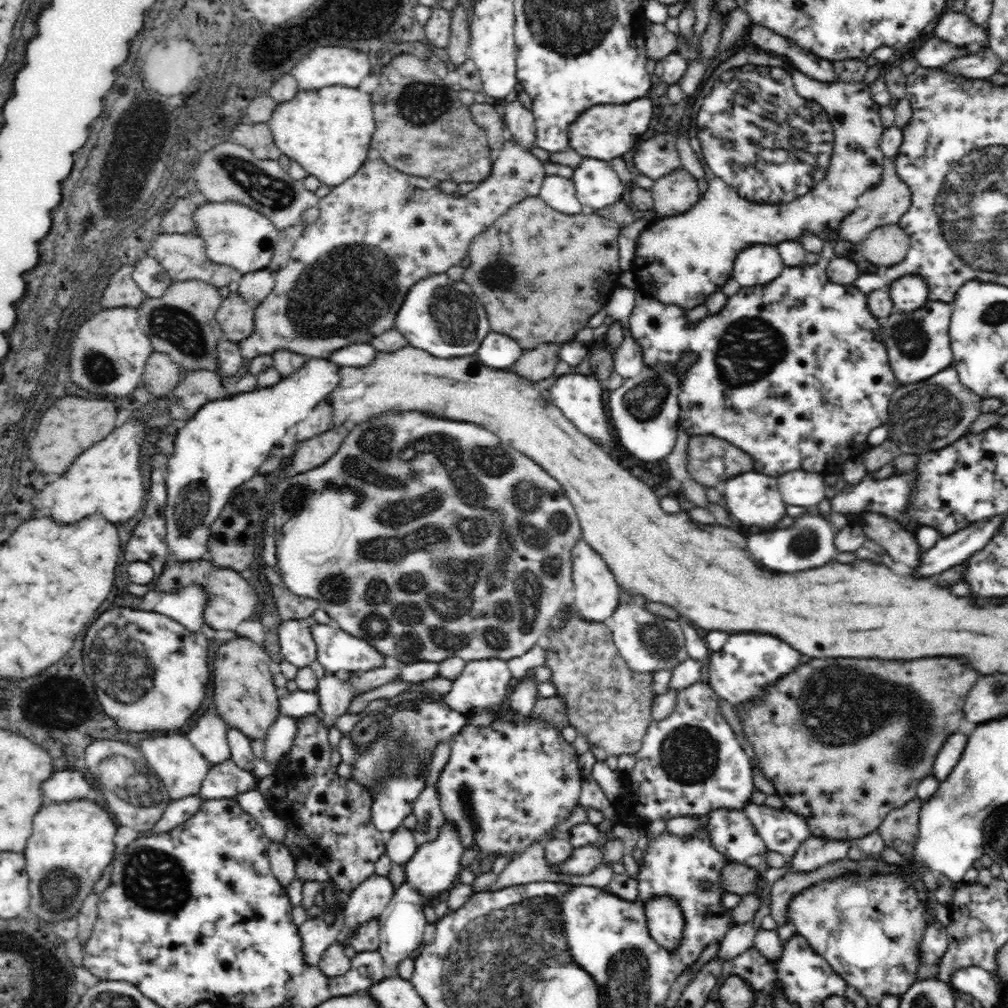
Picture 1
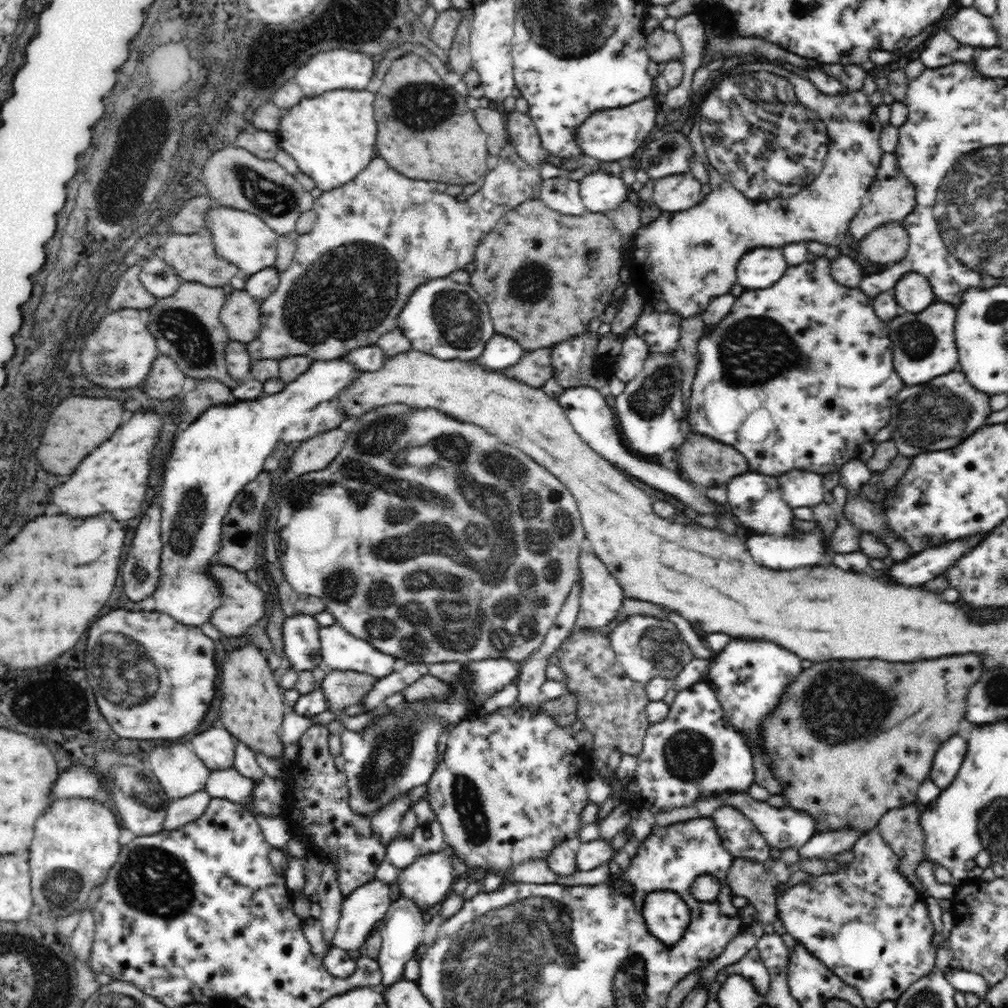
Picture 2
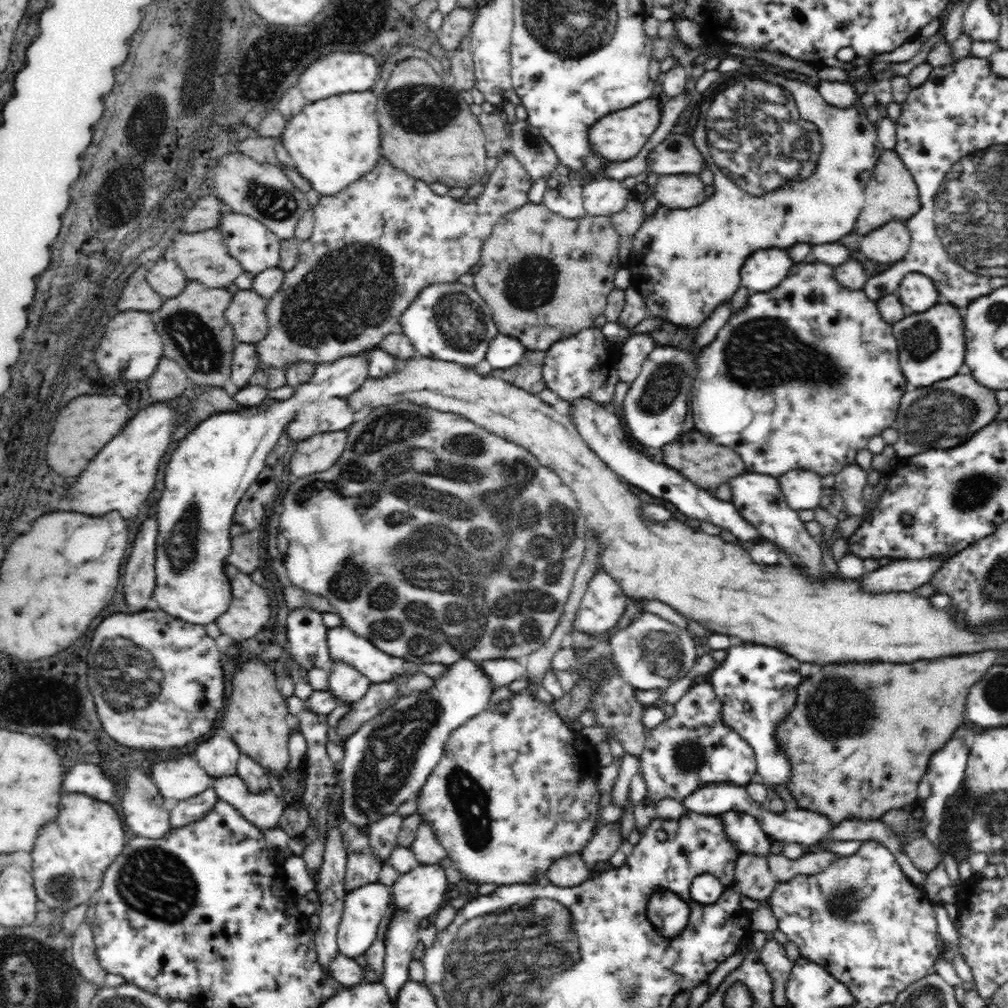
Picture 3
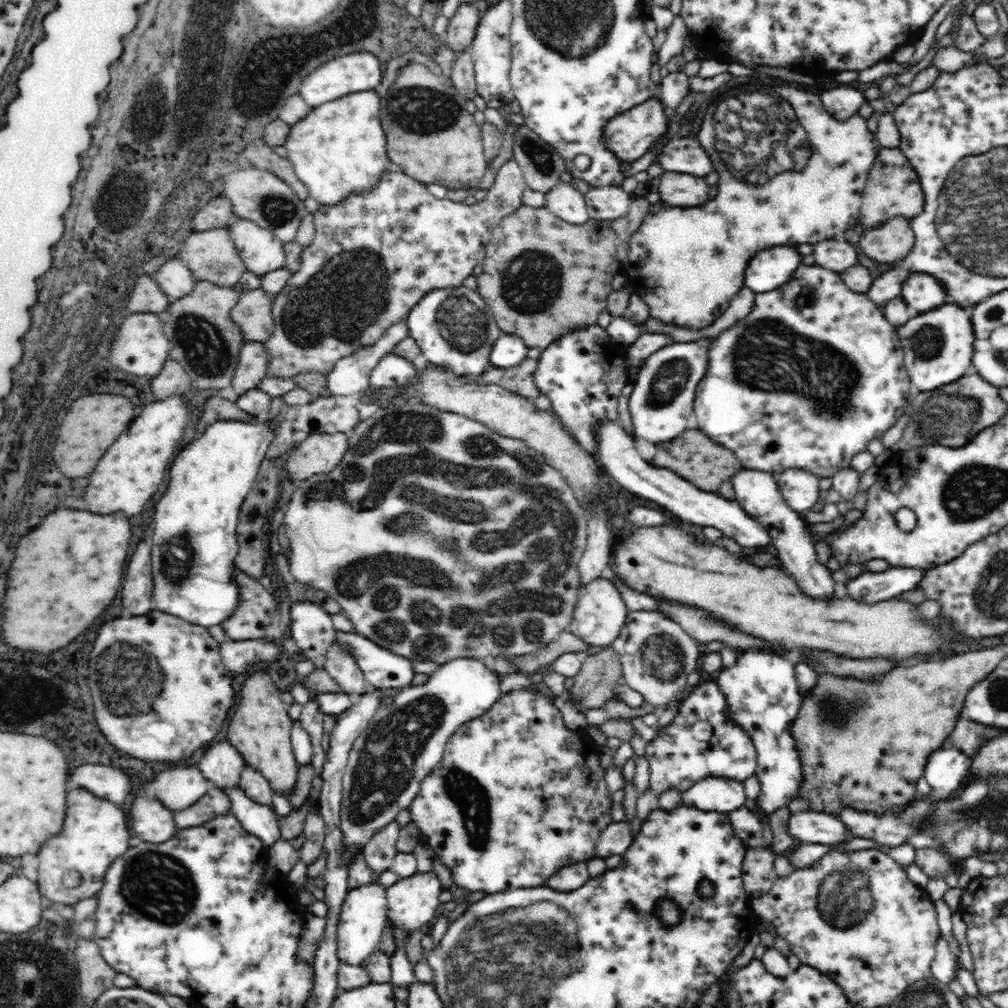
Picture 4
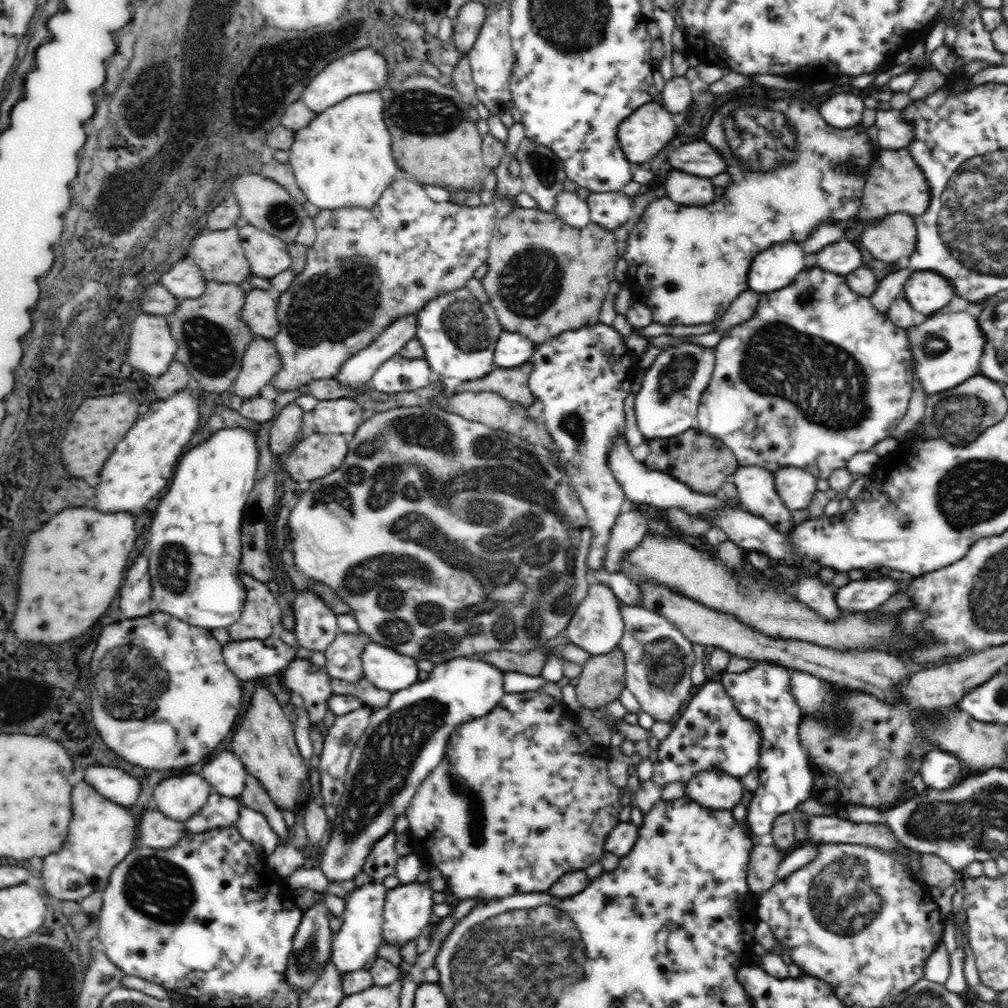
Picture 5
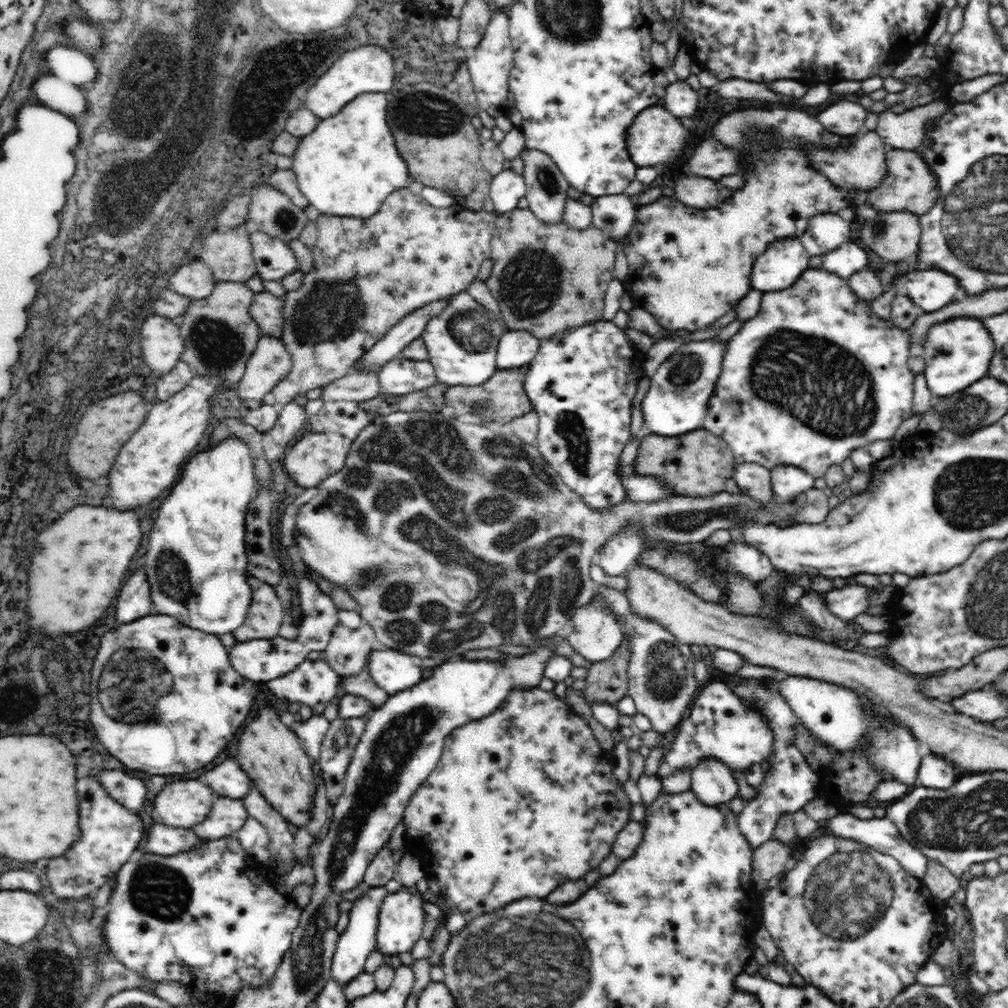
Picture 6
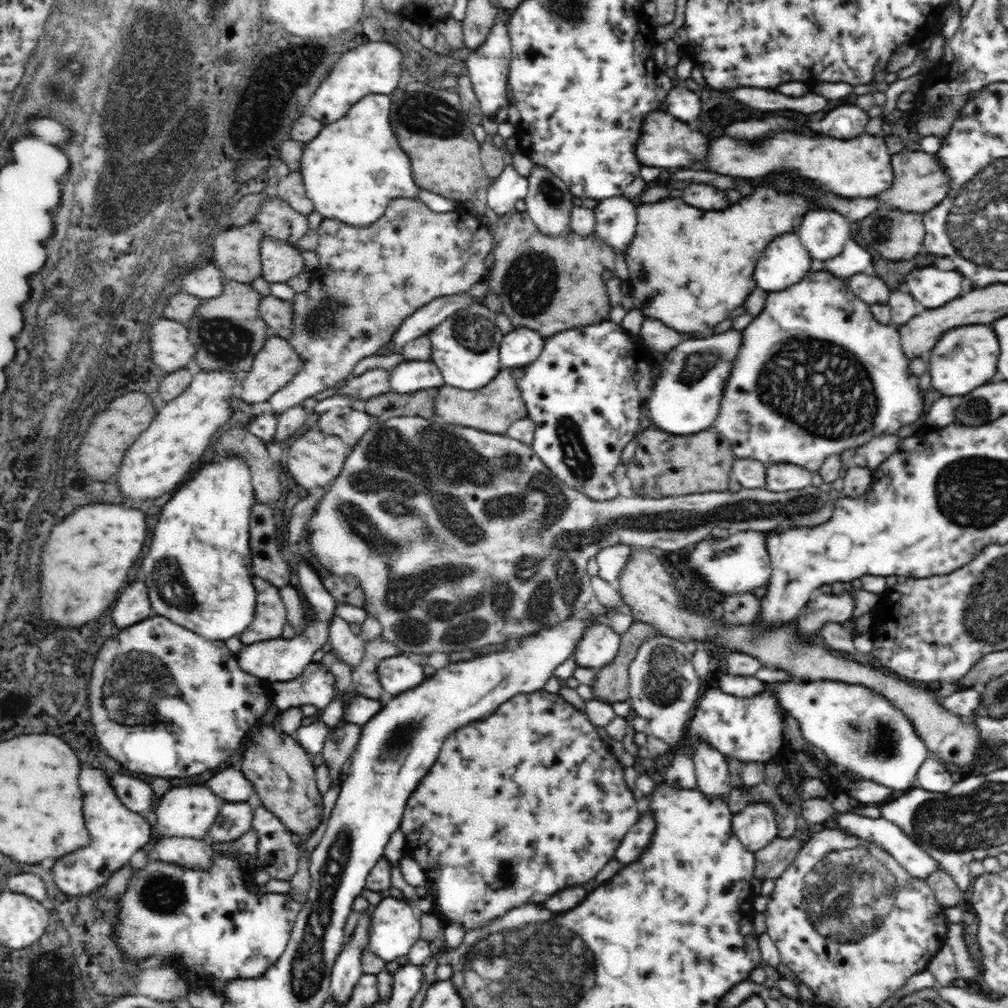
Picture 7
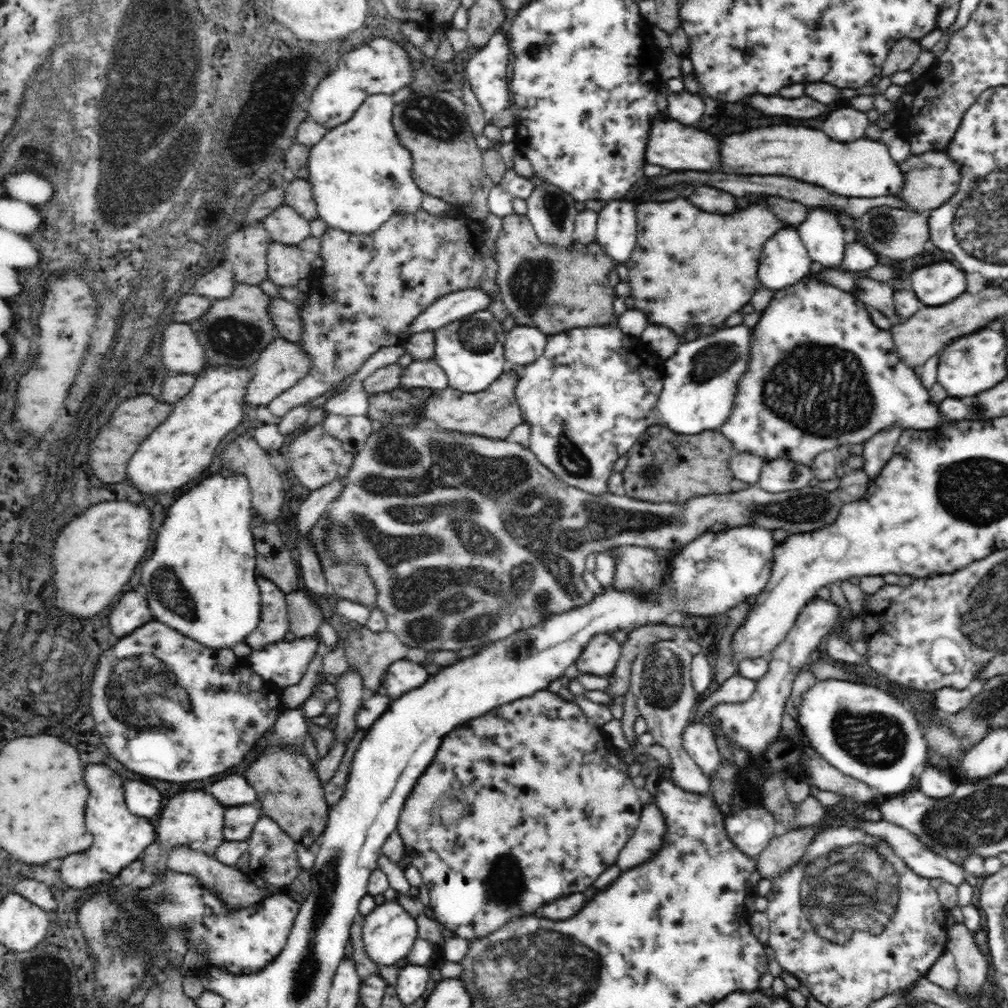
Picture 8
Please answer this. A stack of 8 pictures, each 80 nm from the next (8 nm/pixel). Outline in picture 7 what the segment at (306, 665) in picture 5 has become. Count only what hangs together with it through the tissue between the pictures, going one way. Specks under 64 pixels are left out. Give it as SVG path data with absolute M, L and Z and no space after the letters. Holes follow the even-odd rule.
M312 662L298 680L290 682L274 682L268 685L273 702L280 711L304 704L326 708L334 696L334 676L326 670L321 662Z

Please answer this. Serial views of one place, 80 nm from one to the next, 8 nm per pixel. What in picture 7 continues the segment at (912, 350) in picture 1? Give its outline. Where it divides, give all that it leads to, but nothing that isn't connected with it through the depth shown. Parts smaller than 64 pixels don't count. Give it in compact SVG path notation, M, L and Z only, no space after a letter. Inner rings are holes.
M962 325L946 331L931 350L929 372L931 386L946 396L964 396L972 389L998 380L997 360L1001 352L999 339L992 326Z

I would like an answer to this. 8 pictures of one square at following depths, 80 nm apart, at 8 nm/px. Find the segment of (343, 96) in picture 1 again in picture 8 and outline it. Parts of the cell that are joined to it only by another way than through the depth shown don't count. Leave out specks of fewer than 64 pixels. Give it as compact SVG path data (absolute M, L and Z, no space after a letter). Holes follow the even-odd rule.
M390 95L368 96L349 121L328 129L318 144L309 149L308 170L319 218L330 229L368 235L376 232L398 210L416 213L422 209L423 191L413 179L411 152L402 146L393 126L394 101Z

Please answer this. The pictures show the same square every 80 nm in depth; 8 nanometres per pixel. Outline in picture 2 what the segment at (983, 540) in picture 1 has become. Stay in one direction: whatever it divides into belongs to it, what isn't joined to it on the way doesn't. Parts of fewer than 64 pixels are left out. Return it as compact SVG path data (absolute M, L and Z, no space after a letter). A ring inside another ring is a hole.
M984 535L966 537L939 547L924 549L917 555L906 558L906 560L896 561L894 566L881 570L888 572L892 580L900 580L900 584L924 584L938 574L942 574L950 564L954 564L966 550L974 548Z

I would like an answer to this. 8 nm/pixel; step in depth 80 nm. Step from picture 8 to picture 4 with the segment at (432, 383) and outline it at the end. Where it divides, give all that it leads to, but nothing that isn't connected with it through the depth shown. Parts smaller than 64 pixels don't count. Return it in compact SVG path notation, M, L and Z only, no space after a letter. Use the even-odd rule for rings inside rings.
M393 352L384 355L374 367L369 386L374 388L392 388L393 385L408 384L416 376L416 361L404 360Z

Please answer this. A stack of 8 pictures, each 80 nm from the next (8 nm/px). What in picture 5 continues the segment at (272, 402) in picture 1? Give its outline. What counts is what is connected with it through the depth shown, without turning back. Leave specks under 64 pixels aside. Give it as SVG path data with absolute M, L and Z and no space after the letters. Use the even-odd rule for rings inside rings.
M419 311L396 320L366 348L360 349L339 368L336 378L344 387L363 387L380 365L398 356L402 347L414 338ZM226 427L220 428L219 431L212 432L212 438L200 446L196 446L194 450L190 450L188 454L181 456L182 460L178 462L174 478L170 482L170 490L168 494L160 500L158 508L156 508L156 516L152 522L152 530L150 530L150 576L152 576L152 600L154 611L164 612L168 615L174 616L187 624L196 626L197 628L204 628L206 630L228 629L232 624L236 624L242 616L245 604L245 587L239 578L242 570L241 556L241 526L243 519L243 510L247 503L248 495L251 490L254 490L257 481L257 470L259 465L259 451L261 450L261 441L254 433L244 429L244 427Z

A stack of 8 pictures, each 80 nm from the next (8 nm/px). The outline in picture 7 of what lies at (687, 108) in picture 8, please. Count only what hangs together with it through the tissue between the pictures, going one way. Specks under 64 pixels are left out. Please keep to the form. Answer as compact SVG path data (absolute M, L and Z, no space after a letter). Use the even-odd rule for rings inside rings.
M673 86L665 98L666 110L682 122L696 120L702 108L698 91L692 91L686 86Z

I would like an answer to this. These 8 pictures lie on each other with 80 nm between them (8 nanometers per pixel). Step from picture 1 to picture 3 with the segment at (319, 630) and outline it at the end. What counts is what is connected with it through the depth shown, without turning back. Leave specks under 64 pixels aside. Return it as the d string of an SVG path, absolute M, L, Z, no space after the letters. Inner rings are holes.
M330 628L328 630L328 649L332 662L349 664L357 672L364 674L371 684L392 684L392 682L408 676L408 671L404 669L406 659L386 654L365 637L356 636L354 632L350 632L346 628Z

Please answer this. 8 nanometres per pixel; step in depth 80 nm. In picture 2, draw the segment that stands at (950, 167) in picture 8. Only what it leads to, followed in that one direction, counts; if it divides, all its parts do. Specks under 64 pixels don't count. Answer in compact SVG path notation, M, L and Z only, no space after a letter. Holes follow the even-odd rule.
M885 153L882 156L875 179L872 180L871 188L868 188L866 195L863 197L863 205L854 216L854 220L850 222L852 238L862 240L874 228L890 222L901 223L901 220L904 220L909 213L916 209L916 200L914 198L916 198L916 192L914 192L913 184L901 172L897 157L893 153Z

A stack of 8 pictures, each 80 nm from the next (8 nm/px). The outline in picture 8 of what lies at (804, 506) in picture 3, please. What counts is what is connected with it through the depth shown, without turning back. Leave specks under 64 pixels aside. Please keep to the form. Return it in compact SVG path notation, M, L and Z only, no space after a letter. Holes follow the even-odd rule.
M778 458L763 464L755 486L771 493L795 491L808 486L812 477L809 466L794 463L790 459Z

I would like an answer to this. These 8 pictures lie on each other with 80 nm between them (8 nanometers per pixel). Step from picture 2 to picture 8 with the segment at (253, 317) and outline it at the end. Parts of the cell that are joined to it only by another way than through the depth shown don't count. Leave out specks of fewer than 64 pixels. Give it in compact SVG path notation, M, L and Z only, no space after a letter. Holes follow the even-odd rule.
M284 297L273 298L269 304L269 313L276 325L278 337L284 337L293 343L301 340L302 319L299 308L294 303Z

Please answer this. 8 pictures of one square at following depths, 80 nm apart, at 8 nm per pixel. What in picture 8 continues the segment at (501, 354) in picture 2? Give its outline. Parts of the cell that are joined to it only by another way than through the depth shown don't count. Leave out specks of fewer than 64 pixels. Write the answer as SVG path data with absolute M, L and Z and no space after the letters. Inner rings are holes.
M516 325L505 336L504 352L509 366L521 367L532 364L544 354L548 335L530 326Z

